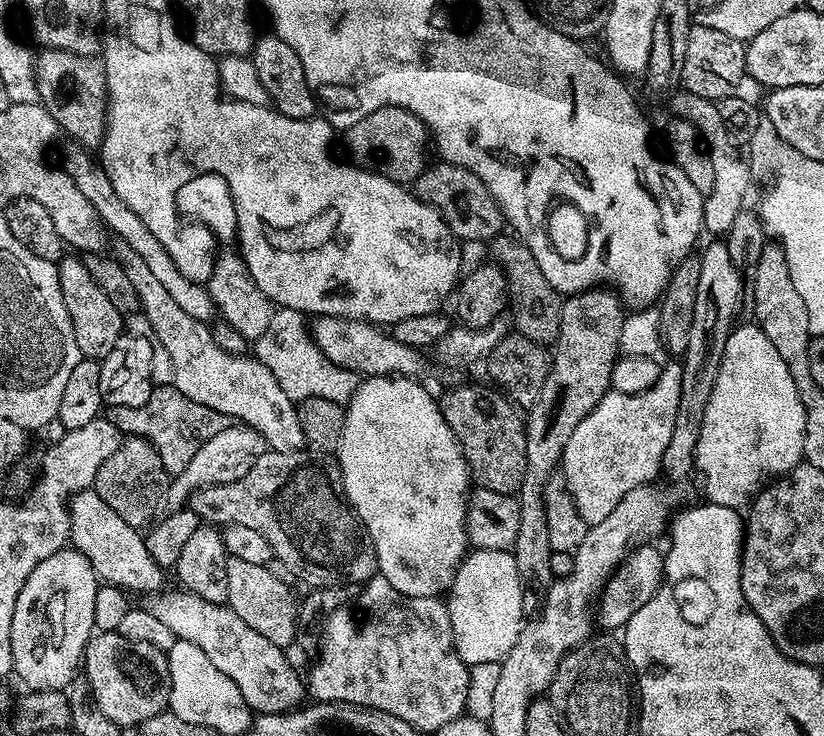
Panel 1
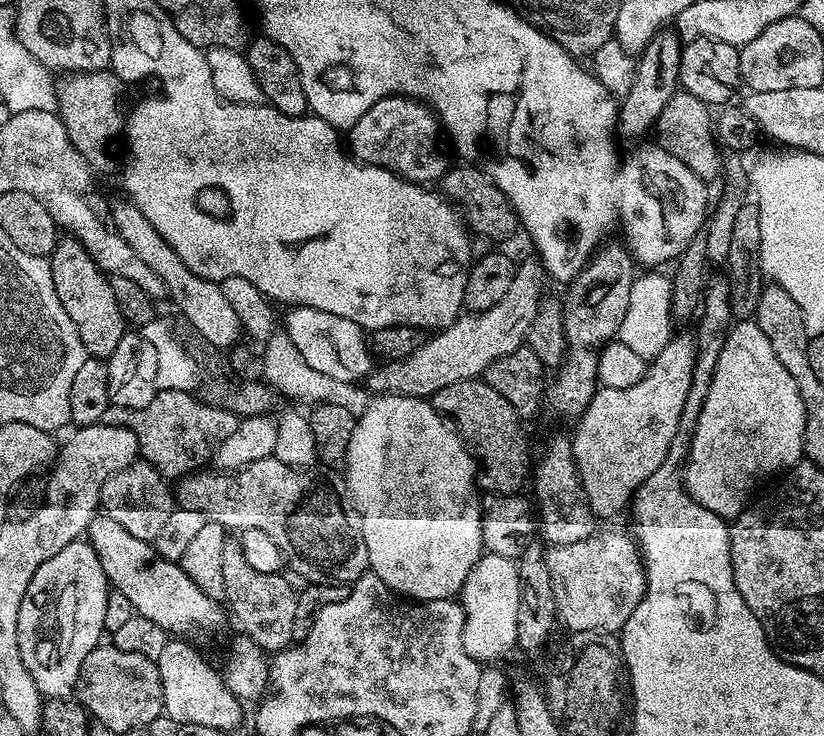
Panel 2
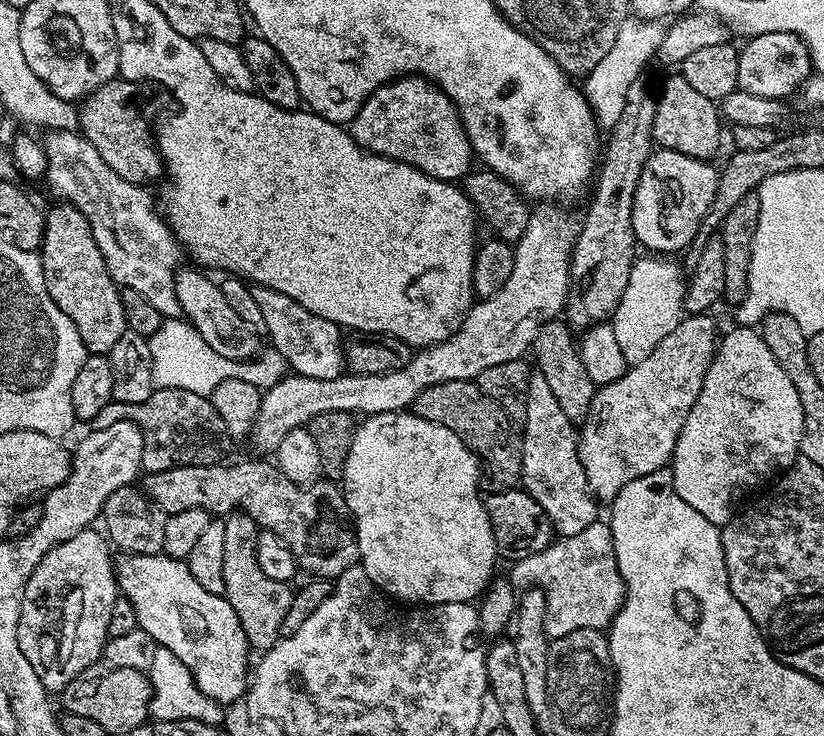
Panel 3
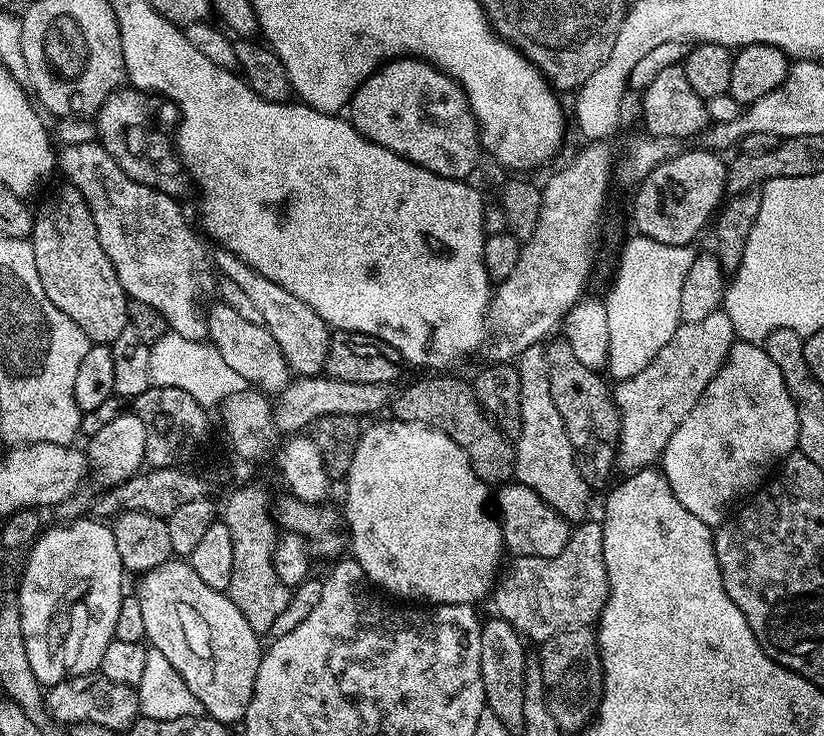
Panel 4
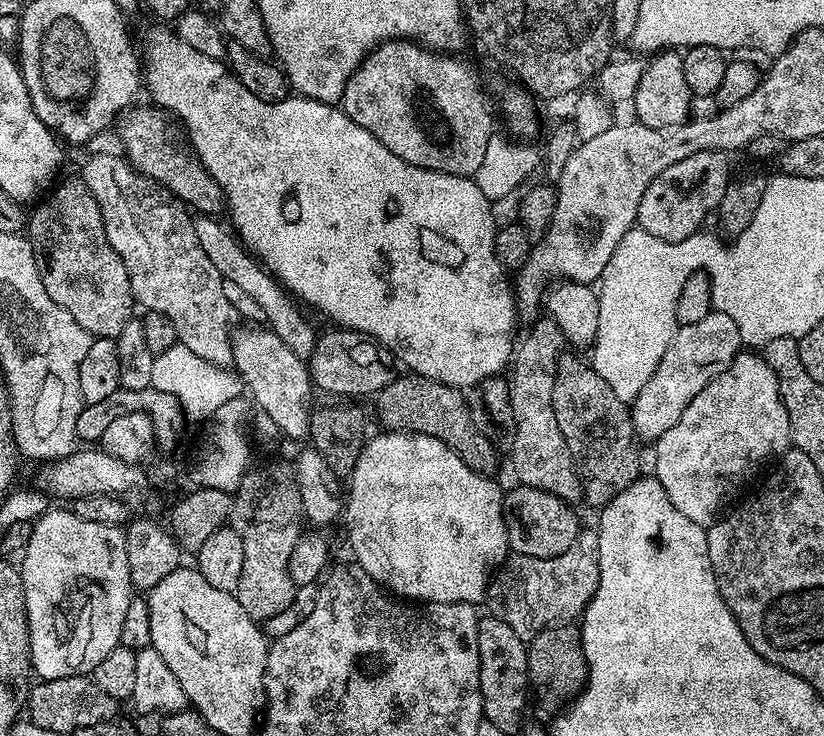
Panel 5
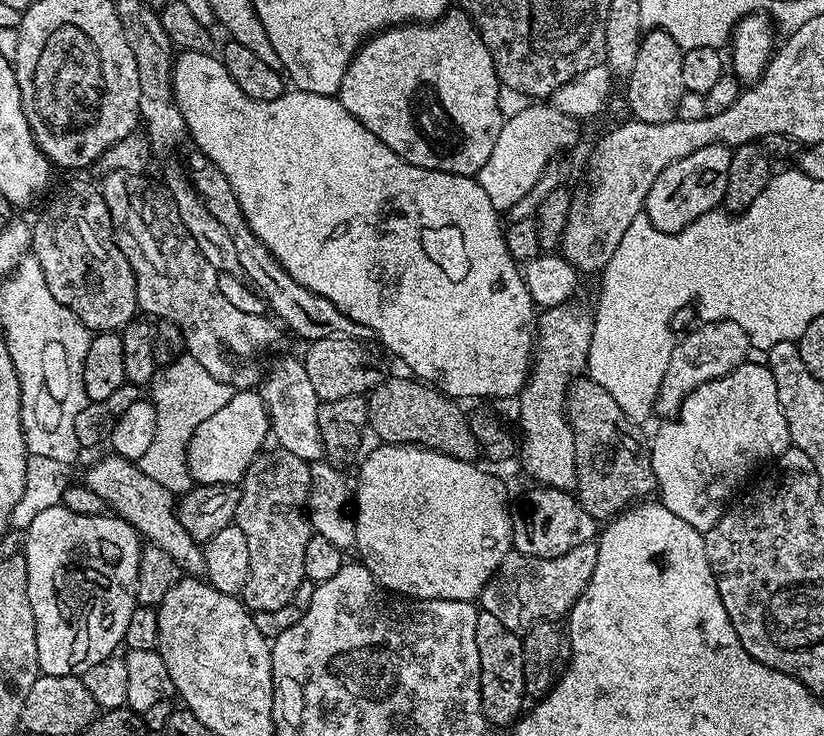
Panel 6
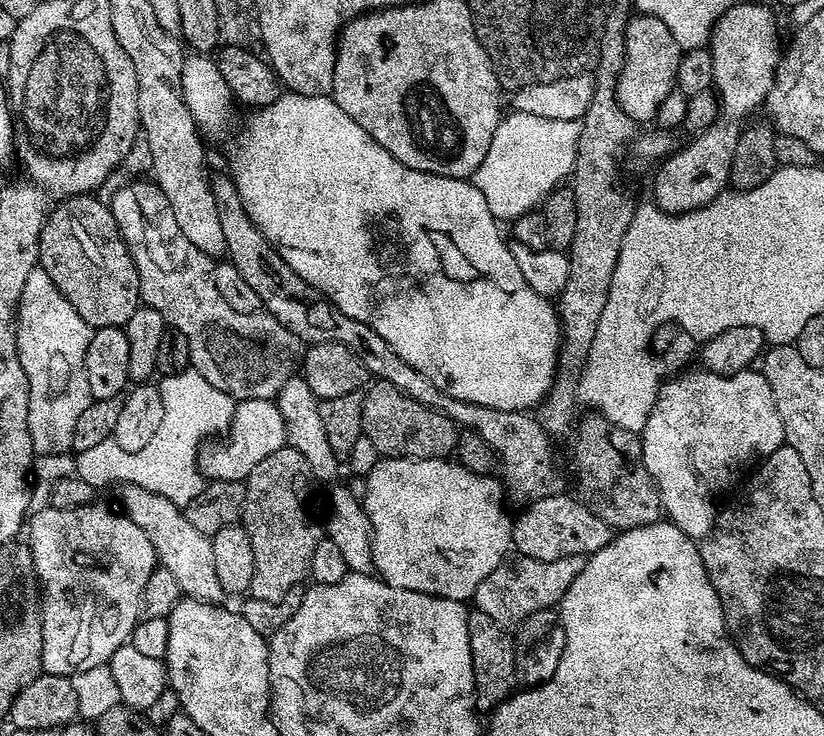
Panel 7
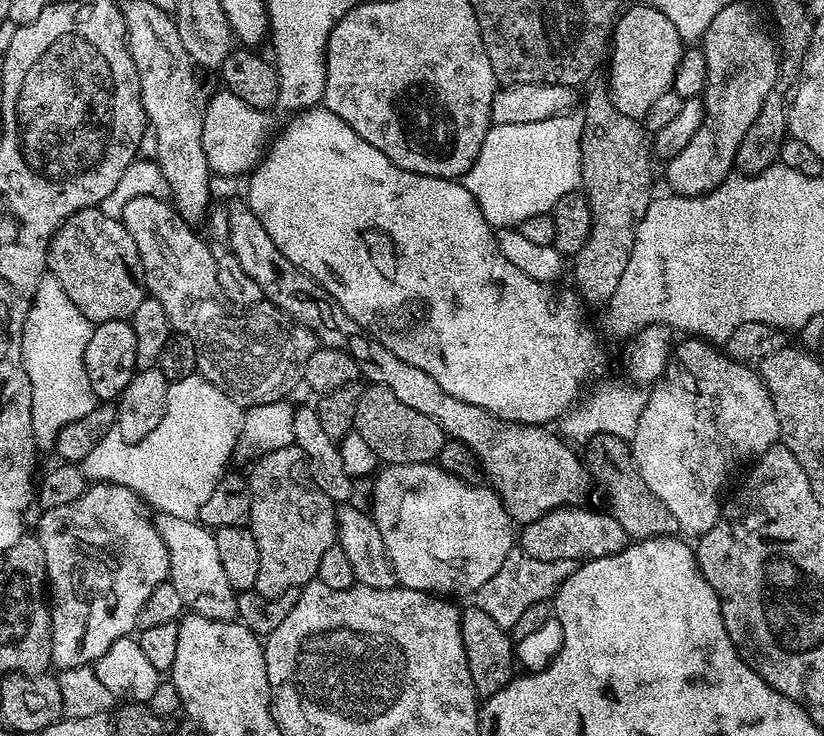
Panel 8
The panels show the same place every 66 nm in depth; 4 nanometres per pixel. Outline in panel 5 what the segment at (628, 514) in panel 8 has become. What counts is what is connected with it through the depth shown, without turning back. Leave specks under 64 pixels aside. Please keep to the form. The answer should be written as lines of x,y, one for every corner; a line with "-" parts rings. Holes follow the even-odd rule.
561,355
556,361
554,374
554,414
558,418
558,427
562,430
562,438
566,438
566,446
570,450
572,460
576,463
576,471
580,474
580,484
584,487
583,499
589,500
596,510
608,504
626,486
630,486
641,475
640,456
632,449
634,429
629,405
610,390
610,385
592,369
587,359
579,360
576,356

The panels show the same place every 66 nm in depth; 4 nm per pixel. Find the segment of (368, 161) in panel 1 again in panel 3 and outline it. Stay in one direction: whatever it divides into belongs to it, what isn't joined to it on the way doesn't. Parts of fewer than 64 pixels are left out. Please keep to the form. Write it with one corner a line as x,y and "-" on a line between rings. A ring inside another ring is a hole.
401,76
371,92
356,117
350,121
350,131
354,142
365,152
409,164
422,170
422,174
430,178
460,182
474,168
474,153
464,130
464,124
456,112
456,106
437,84
422,76

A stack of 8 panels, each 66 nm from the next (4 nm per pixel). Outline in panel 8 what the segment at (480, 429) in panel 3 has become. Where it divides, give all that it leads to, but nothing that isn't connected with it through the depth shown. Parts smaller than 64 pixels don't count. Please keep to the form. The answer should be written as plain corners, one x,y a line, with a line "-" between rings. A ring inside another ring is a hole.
368,384
358,398
358,410
354,410
355,431
376,455
377,461
389,464
427,464
435,461
446,437
442,426
426,414
418,414
410,406
402,406
386,386

